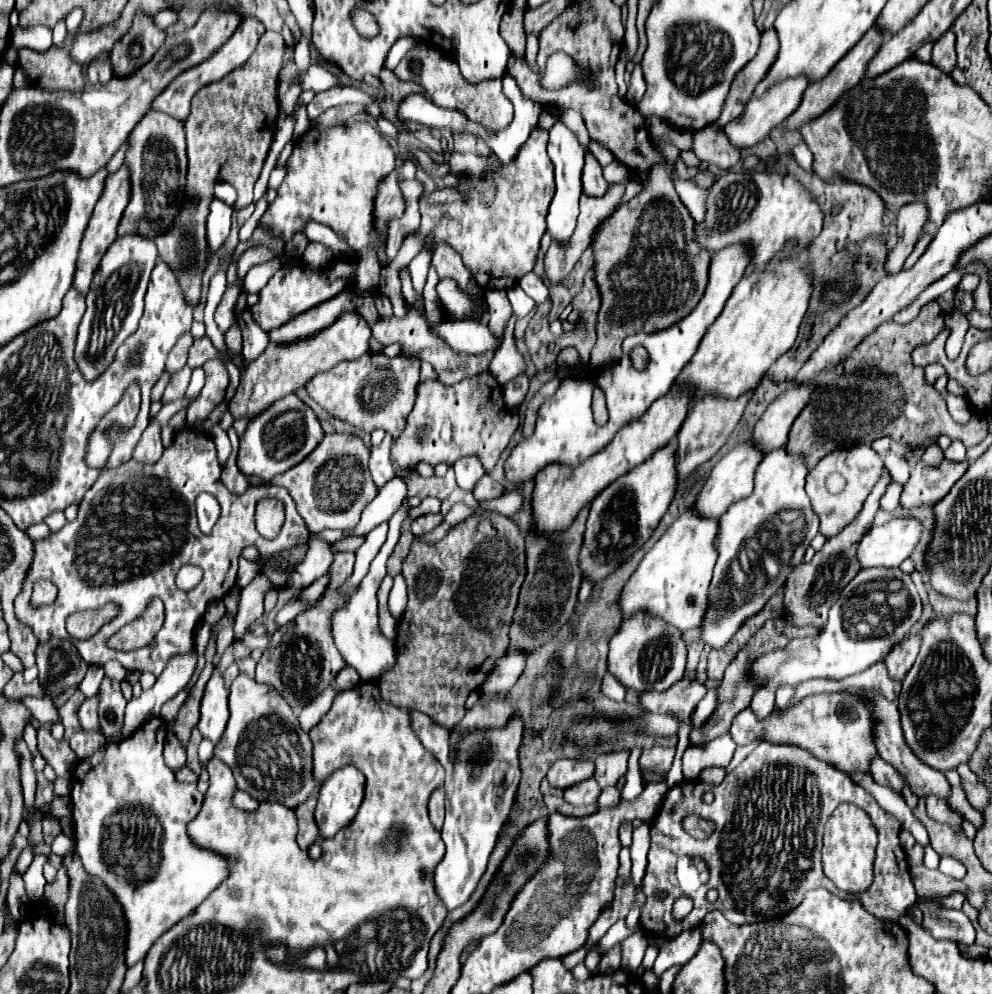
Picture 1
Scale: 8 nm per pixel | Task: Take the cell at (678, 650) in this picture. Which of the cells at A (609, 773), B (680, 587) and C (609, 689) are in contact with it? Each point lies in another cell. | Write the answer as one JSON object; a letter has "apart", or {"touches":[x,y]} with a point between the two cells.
{"A":"apart","B":{"touches":[656,615]},"C":{"touches":[618,679]}}

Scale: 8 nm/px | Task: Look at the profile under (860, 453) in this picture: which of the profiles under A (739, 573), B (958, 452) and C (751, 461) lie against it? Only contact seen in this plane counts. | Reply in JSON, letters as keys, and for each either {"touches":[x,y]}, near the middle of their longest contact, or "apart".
{"A":{"touches":[811,502]},"B":"apart","C":"apart"}

